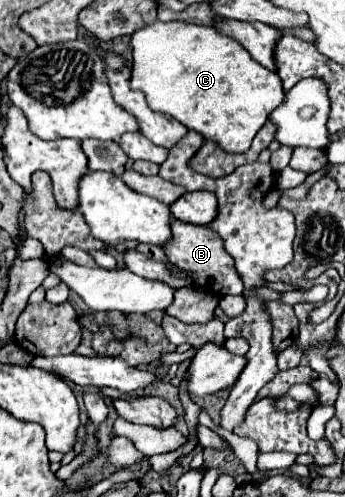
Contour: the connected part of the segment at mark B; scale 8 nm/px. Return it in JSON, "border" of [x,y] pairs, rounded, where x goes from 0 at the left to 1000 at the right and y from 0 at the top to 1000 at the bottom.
{"border":[[[499,441],[493,453],[499,453],[499,481],[487,489],[475,489],[470,501],[475,501],[481,517],[516,541],[545,545],[568,573],[597,577],[626,594],[701,594],[707,569],[678,541],[672,517],[661,509],[649,509],[643,485],[638,485],[638,477],[626,477],[626,469],[614,469],[614,461],[603,461],[591,453],[528,449],[516,441]]]}

